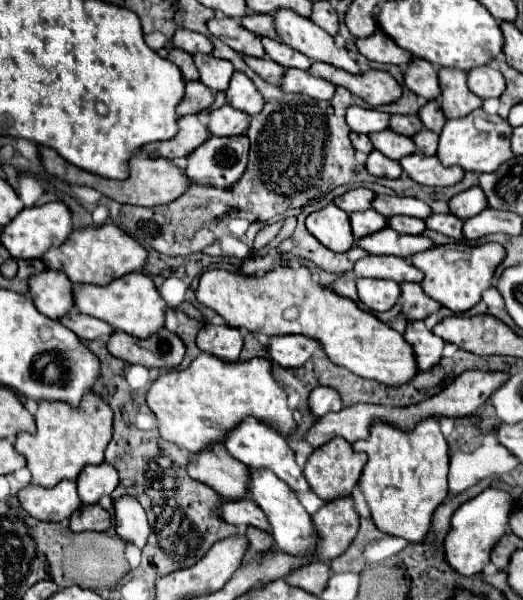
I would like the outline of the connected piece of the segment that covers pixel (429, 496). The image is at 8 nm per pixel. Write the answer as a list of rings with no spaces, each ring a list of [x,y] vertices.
[[[424,418],[420,424],[416,424],[412,430],[400,430],[398,426],[392,426],[388,422],[372,422],[370,436],[364,440],[354,442],[354,450],[362,450],[368,454],[366,468],[360,476],[360,490],[366,496],[366,502],[370,506],[372,518],[376,526],[390,536],[400,536],[412,544],[422,542],[424,536],[430,530],[432,514],[440,506],[440,502],[448,496],[448,444],[440,432],[440,424],[436,418]]]

